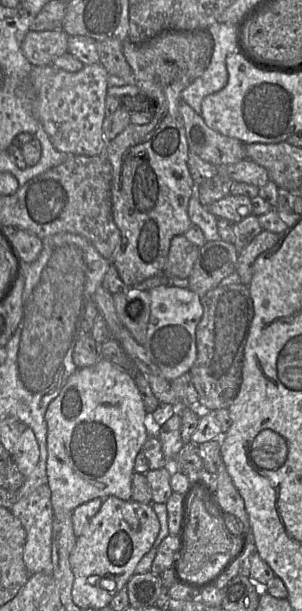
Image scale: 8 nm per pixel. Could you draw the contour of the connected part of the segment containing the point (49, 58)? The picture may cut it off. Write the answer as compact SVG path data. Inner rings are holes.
M63 29L29 31L26 33L21 50L33 65L45 66L67 51L68 34Z

